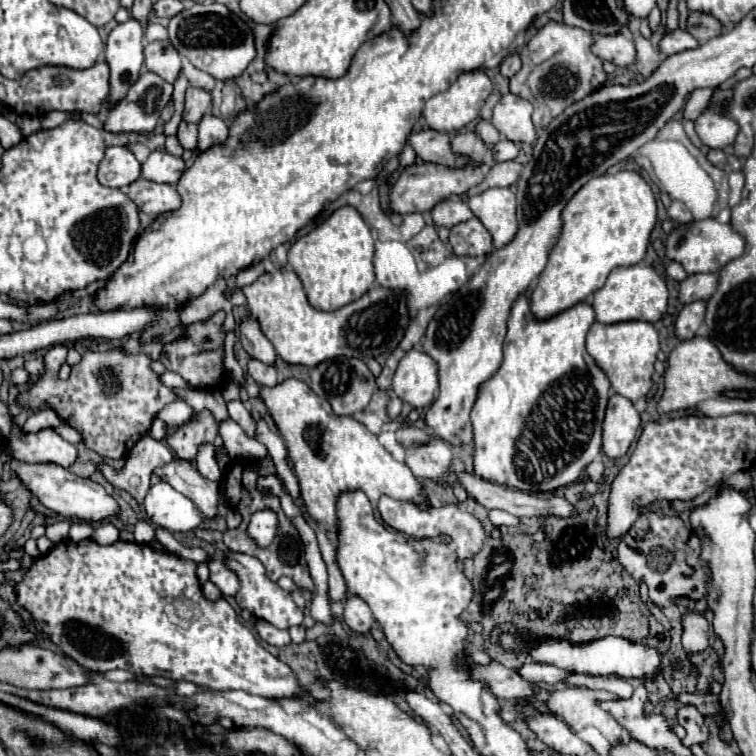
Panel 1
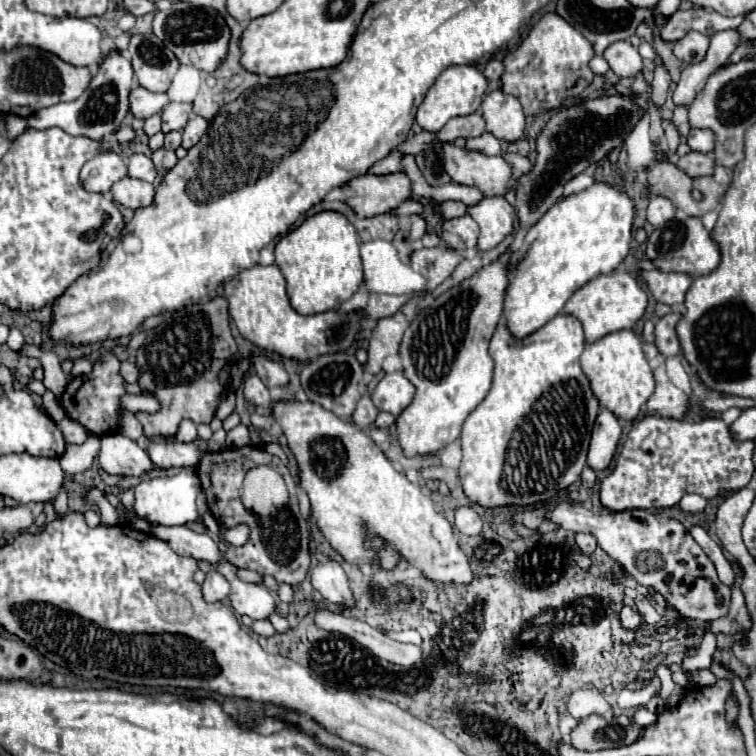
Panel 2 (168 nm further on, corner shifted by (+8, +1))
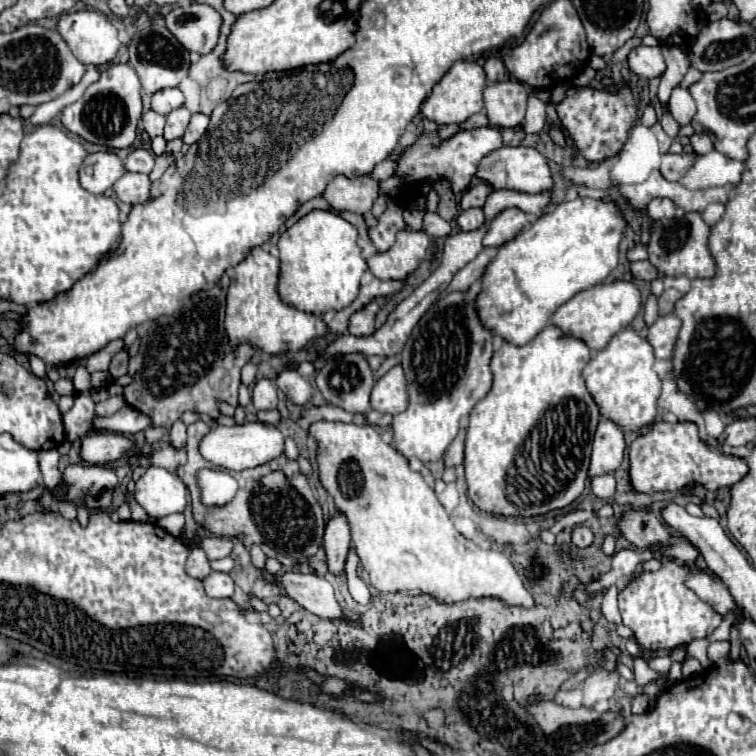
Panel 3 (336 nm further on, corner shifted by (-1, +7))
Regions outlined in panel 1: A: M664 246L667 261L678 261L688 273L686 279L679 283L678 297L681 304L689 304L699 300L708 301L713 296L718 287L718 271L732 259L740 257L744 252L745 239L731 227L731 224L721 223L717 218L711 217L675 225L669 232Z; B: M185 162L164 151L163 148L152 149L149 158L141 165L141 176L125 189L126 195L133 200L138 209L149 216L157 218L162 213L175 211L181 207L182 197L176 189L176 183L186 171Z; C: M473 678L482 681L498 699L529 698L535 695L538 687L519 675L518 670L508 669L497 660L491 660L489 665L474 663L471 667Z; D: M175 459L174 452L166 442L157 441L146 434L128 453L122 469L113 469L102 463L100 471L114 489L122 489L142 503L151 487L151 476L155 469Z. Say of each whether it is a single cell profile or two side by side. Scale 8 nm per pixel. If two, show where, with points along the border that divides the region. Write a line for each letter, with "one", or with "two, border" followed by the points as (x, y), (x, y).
A: two, border (717, 273), (702, 273), (688, 274)
B: two, border (141, 176), (159, 183), (168, 183), (175, 186)
C: one
D: one

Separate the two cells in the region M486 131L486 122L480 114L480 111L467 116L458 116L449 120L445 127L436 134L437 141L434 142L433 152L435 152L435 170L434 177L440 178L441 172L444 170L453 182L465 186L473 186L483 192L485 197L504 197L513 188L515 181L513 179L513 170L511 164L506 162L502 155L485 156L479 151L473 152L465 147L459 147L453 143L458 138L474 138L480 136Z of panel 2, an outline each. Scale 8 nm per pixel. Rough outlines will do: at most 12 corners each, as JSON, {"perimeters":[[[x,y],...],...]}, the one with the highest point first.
{"perimeters":[[[479,110],[449,120],[436,134],[434,177],[444,170],[440,153],[458,138],[474,138],[485,131]],[[452,143],[440,158],[453,182],[504,197],[515,184],[502,155]]]}

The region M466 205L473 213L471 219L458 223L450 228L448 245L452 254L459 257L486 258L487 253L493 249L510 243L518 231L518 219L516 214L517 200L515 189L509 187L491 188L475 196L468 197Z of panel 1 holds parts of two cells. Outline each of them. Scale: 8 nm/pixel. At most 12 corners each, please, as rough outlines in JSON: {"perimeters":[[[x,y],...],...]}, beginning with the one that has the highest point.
{"perimeters":[[[491,188],[466,205],[495,249],[518,231],[515,189]],[[475,216],[450,228],[459,257],[484,259],[494,246]]]}

